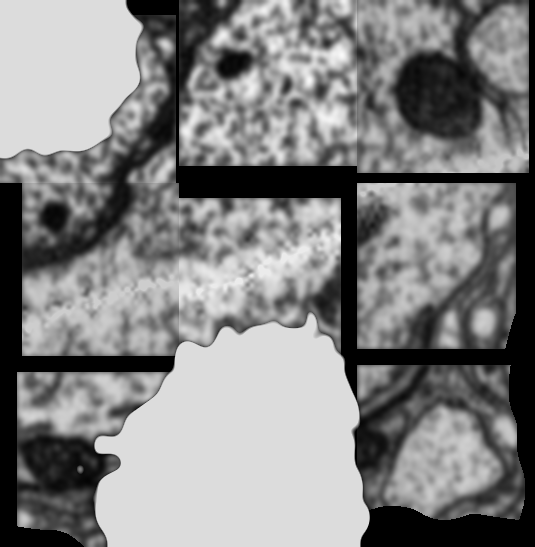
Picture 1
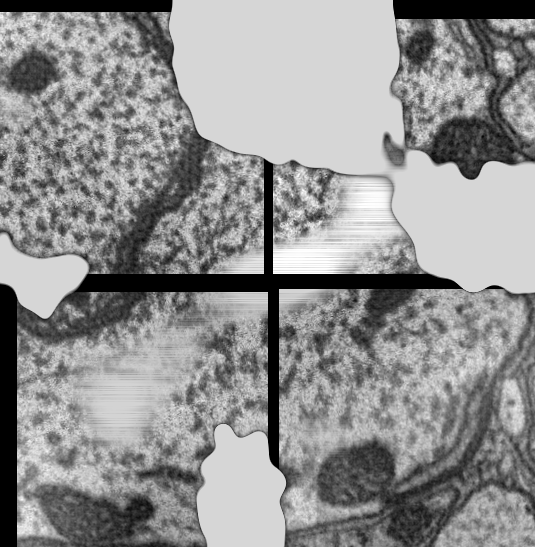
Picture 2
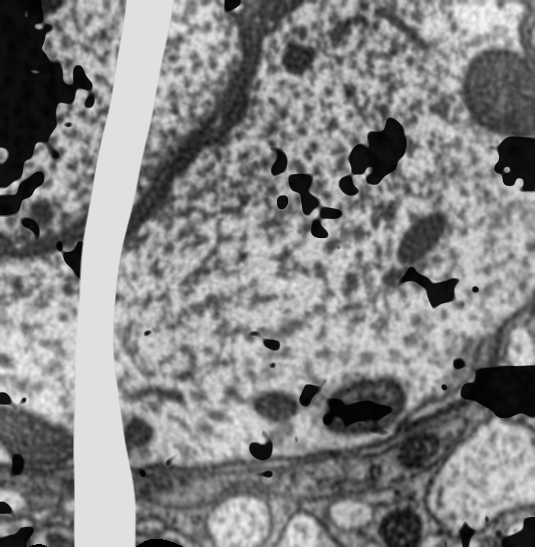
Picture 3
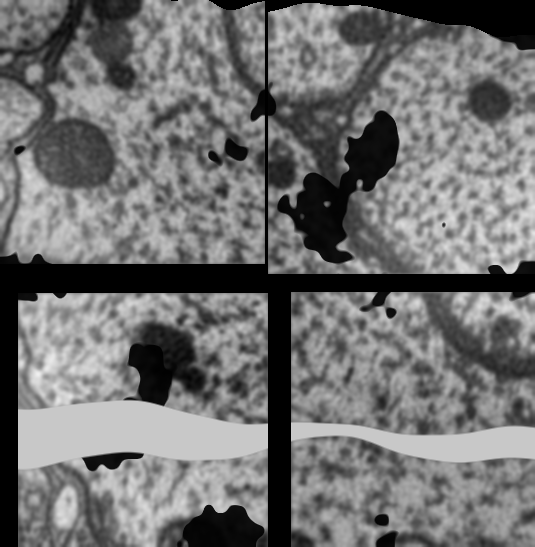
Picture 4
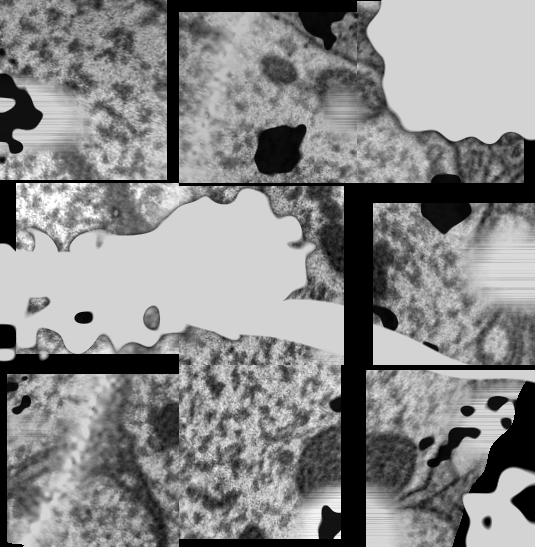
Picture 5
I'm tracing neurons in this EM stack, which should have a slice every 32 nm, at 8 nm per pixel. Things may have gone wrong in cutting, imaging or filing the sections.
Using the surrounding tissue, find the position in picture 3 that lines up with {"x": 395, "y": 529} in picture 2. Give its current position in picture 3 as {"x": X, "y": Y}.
{"x": 402, "y": 458}

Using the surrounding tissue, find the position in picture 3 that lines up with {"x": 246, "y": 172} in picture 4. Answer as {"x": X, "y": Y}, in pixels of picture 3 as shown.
{"x": 324, "y": 71}

